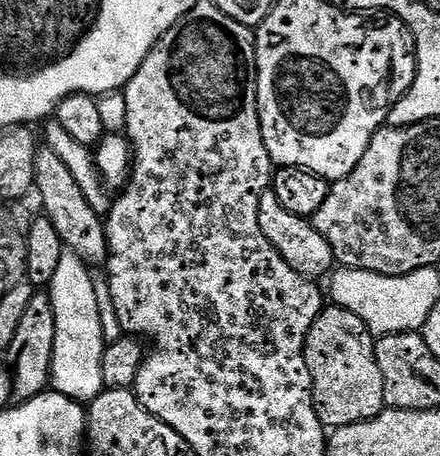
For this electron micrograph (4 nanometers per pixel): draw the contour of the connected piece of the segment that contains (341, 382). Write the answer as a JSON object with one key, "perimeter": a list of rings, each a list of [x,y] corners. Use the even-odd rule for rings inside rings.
{"perimeter":[[[338,306],[324,307],[317,322],[313,322],[307,335],[305,358],[311,375],[313,406],[324,429],[371,420],[383,411],[383,379],[375,357],[375,341],[376,337],[357,314]]]}

